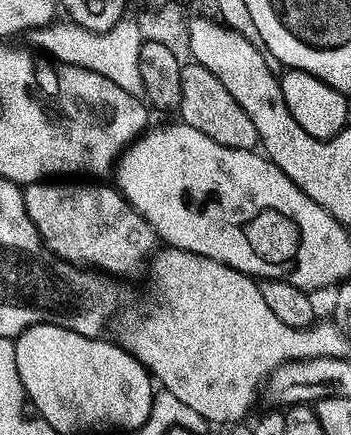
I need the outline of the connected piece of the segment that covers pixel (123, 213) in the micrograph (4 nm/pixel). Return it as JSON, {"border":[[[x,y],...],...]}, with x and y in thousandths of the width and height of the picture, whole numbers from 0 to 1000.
{"border":[[[111,418],[63,432],[68,483],[80,483],[80,501],[91,501],[91,520],[103,520],[131,570],[199,607],[276,621],[325,639],[382,634],[402,616],[407,623],[456,561],[433,517],[370,471],[333,430],[311,423],[311,432],[302,418],[211,421],[222,418]]]}

